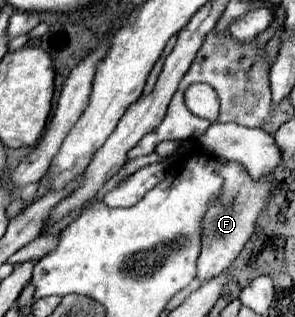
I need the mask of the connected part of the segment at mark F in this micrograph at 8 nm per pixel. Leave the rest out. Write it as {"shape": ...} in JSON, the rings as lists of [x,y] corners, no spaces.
{"shape":[[[237,162],[221,164],[217,168],[217,172],[225,180],[225,184],[223,184],[223,194],[219,196],[219,200],[215,200],[215,204],[205,214],[203,252],[201,252],[199,264],[197,264],[197,278],[201,282],[209,282],[211,278],[219,276],[239,256],[241,248],[245,246],[245,242],[253,234],[253,228],[255,228],[255,222],[257,222],[259,214],[269,204],[271,188],[273,188],[271,182],[269,182],[269,176],[259,180],[259,182],[249,180],[251,176],[243,168],[243,164],[237,164]]]}

